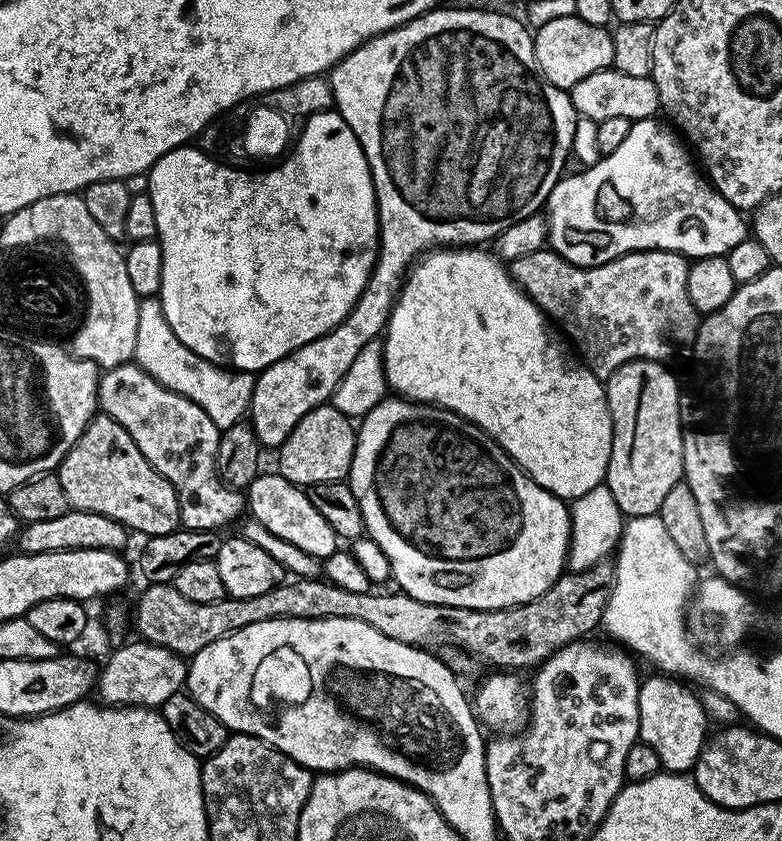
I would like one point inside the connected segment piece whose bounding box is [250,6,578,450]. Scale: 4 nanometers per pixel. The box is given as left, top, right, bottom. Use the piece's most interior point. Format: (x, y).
(464, 137)

